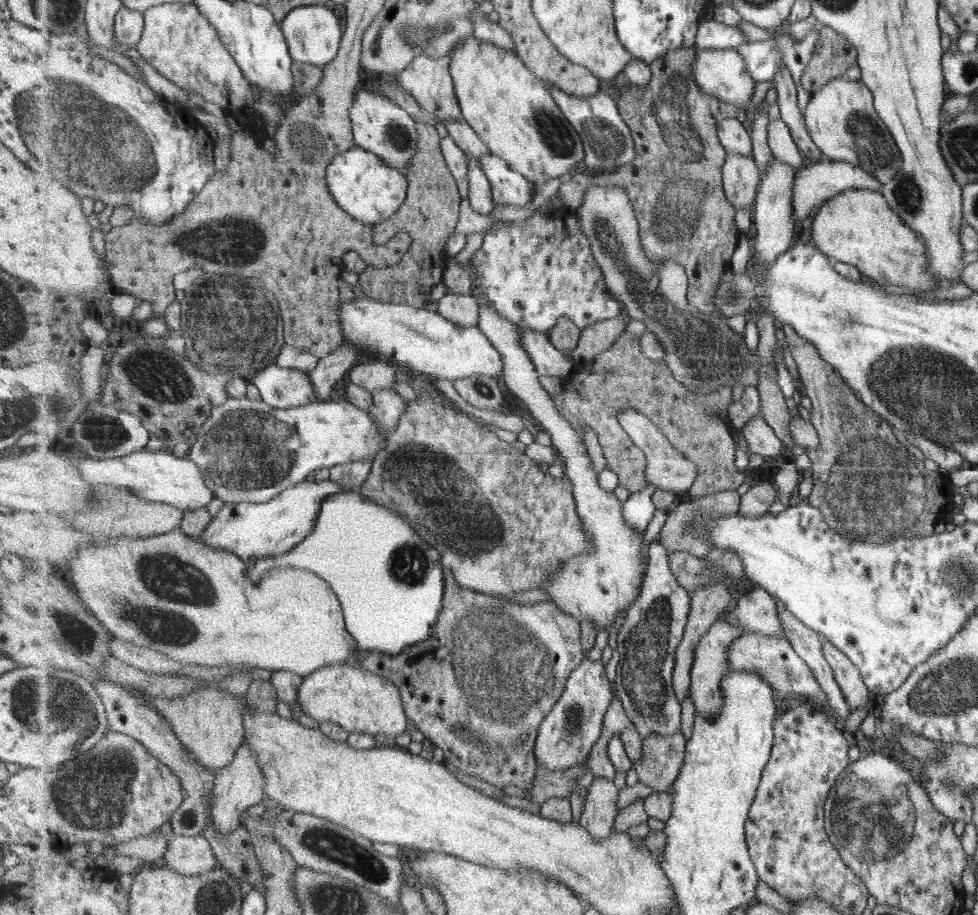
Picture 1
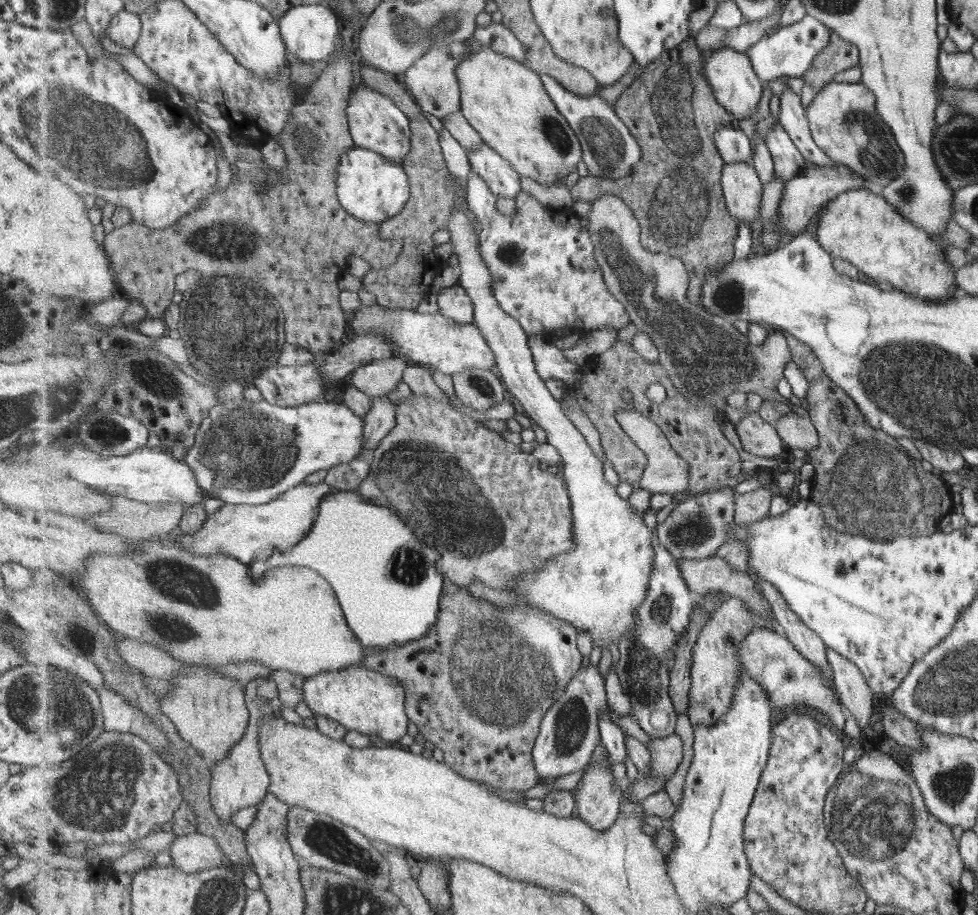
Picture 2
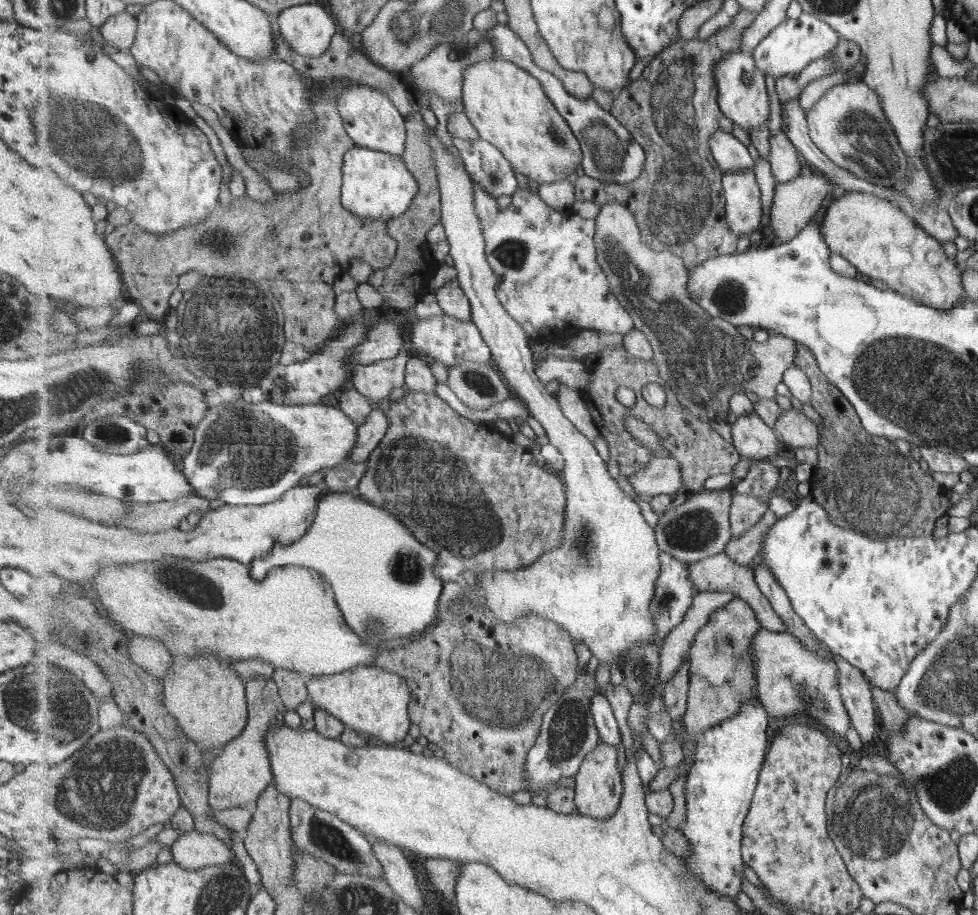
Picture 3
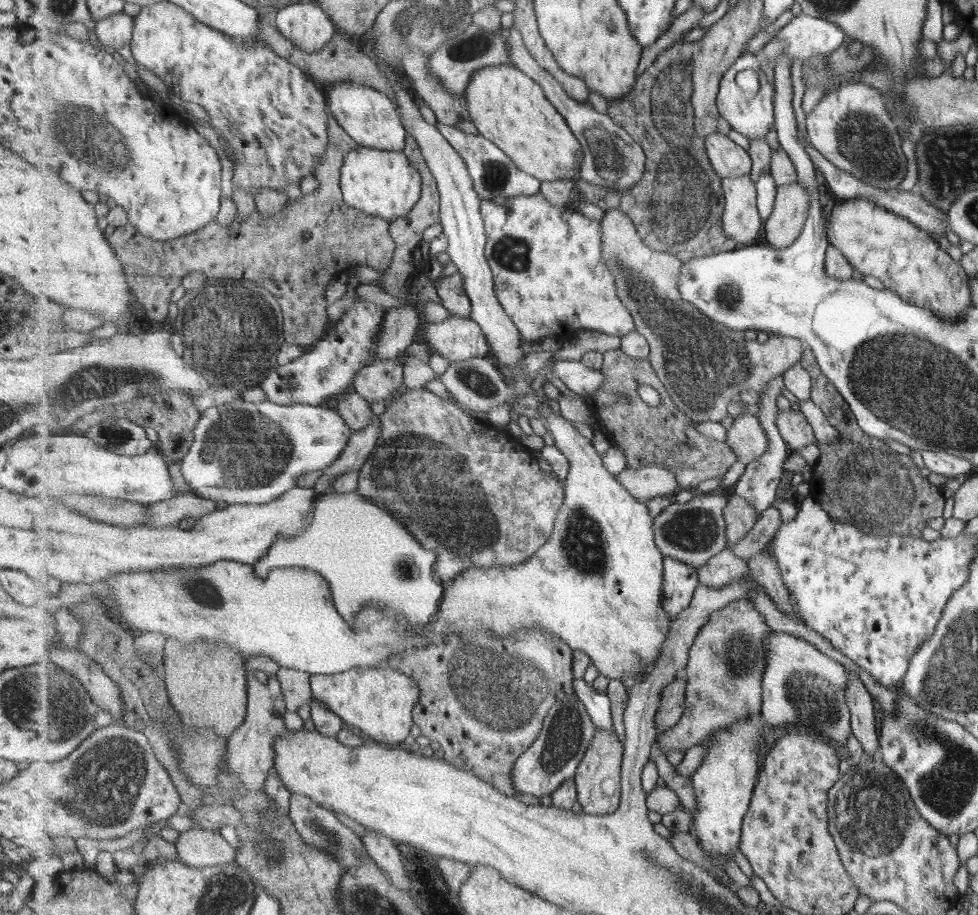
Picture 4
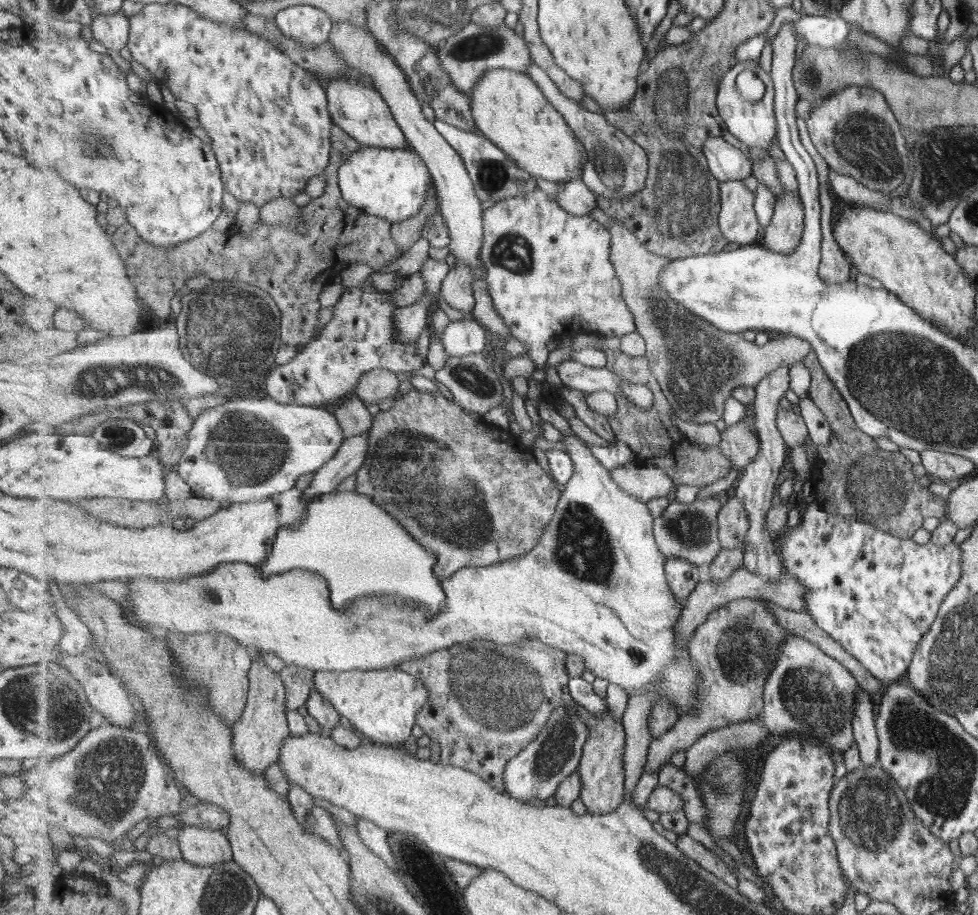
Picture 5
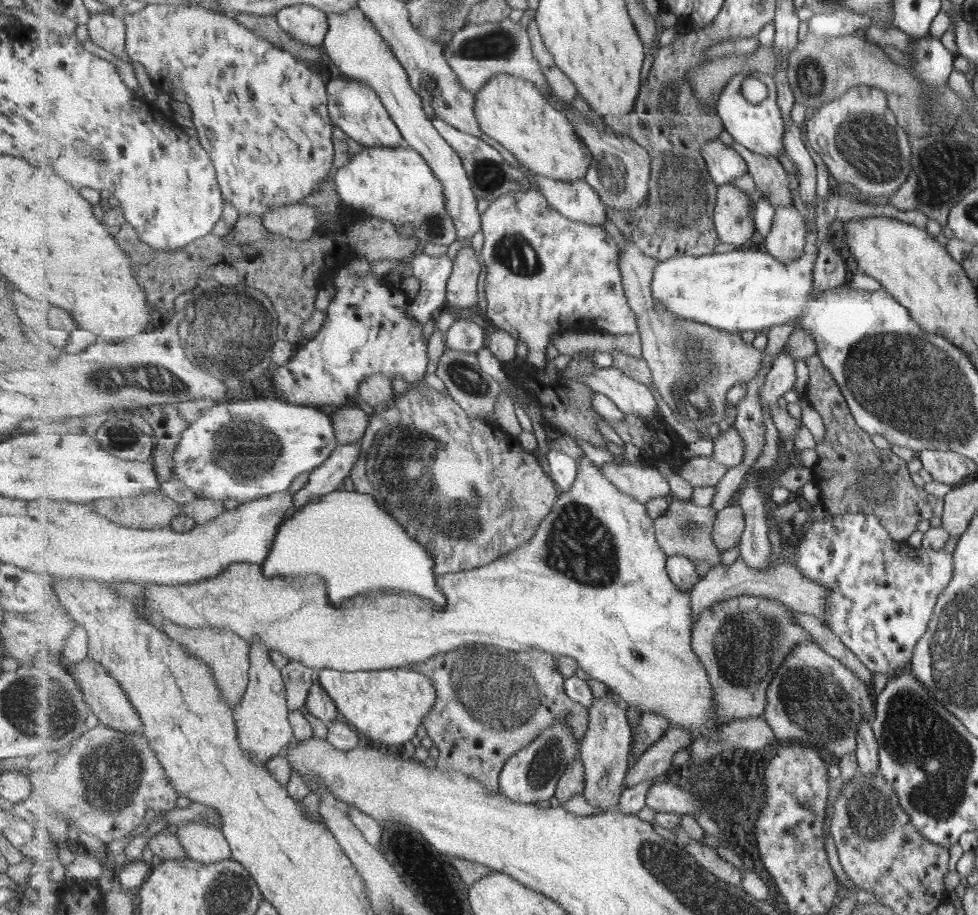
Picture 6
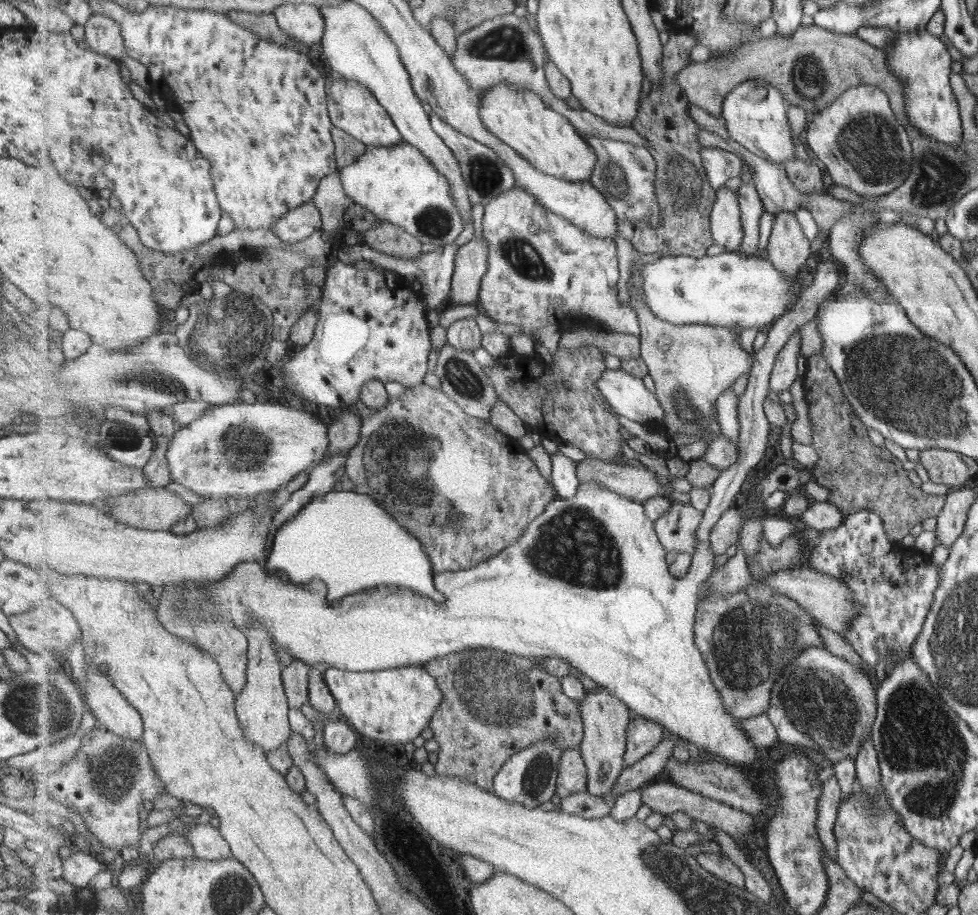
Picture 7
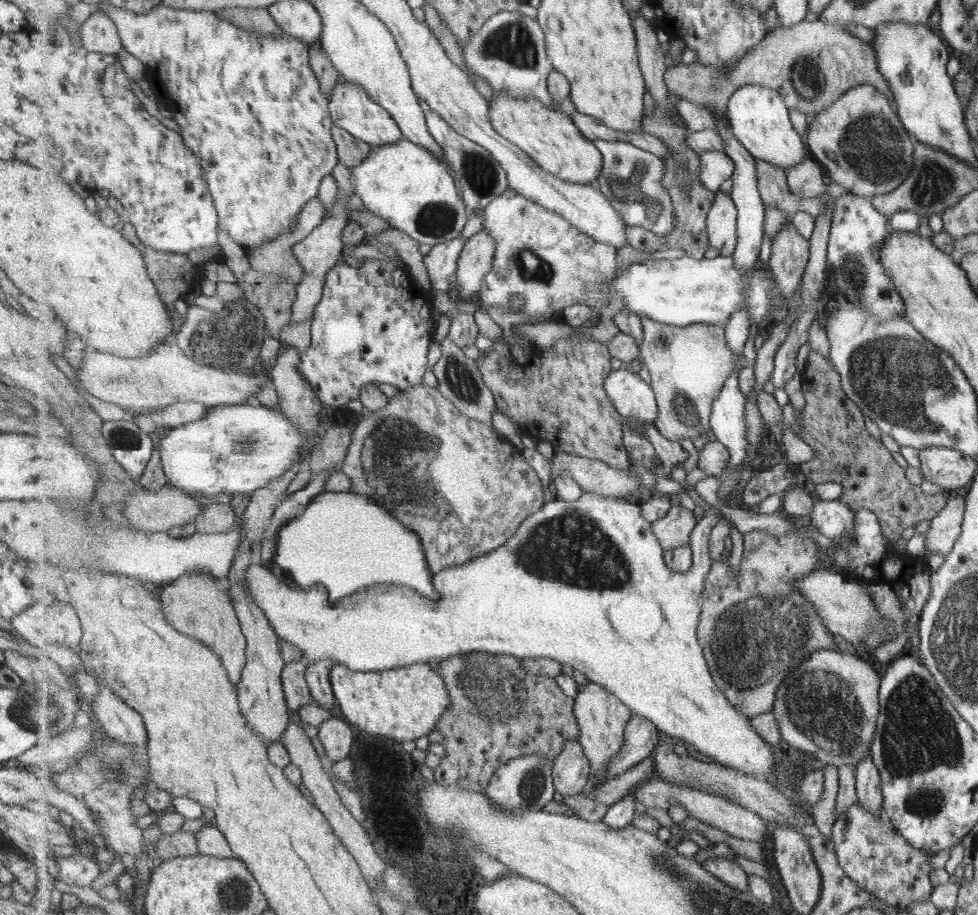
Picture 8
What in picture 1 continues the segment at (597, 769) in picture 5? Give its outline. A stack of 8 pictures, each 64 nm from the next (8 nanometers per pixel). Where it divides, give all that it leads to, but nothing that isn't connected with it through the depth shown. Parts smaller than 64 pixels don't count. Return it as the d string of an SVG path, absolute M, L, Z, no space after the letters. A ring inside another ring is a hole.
M595 778L586 791L579 823L595 840L605 840L615 831L614 824L619 812L615 804L619 798L619 788L607 778Z

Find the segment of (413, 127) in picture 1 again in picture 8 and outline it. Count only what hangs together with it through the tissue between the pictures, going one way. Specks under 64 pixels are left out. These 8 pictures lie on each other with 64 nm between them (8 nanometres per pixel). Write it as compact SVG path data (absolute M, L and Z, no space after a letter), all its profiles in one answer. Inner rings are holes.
M343 79L342 82L336 84L329 101L334 124L348 130L353 136L370 145L385 146L398 143L404 138L402 128L399 128L395 118L360 84Z

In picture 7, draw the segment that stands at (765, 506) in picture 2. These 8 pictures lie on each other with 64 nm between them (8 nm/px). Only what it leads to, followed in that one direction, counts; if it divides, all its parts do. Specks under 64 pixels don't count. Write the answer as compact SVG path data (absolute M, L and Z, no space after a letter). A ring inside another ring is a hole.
M733 506L723 514L721 520L715 524L710 541L715 555L722 555L727 552L727 548L738 544L738 538L744 530L744 523L741 520L742 512Z

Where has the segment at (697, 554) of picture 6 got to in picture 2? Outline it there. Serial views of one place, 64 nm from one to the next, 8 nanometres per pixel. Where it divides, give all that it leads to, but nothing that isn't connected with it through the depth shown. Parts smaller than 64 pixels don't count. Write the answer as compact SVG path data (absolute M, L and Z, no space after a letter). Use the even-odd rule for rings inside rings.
M731 487L709 491L699 495L694 494L686 501L678 502L677 506L670 512L669 516L657 526L657 543L663 545L676 559L703 560L714 556L729 540L731 522L735 519L737 494Z

